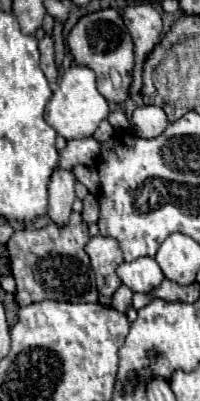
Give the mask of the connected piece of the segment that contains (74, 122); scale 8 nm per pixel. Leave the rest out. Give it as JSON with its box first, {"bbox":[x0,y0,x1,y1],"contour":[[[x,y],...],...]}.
{"bbox":[46,64,108,140],"contour":[[[72,64],[60,78],[56,92],[46,104],[46,122],[66,140],[92,136],[98,124],[108,116],[108,102],[96,88],[96,74],[80,64]]]}

